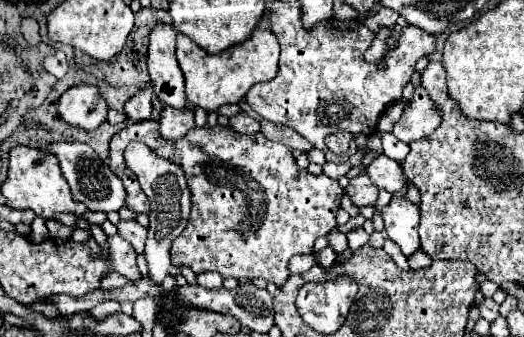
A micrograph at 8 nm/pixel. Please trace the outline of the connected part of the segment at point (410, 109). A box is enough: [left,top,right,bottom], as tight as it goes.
[393,85,439,143]

